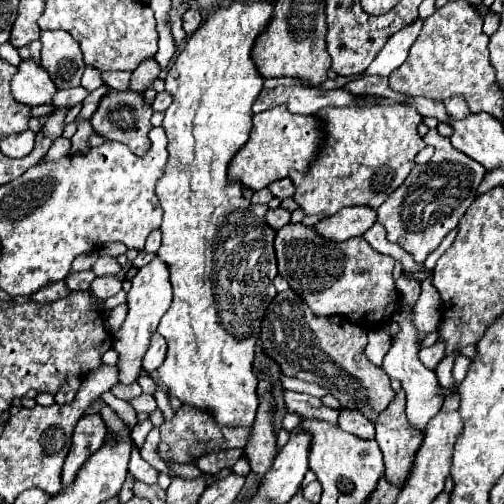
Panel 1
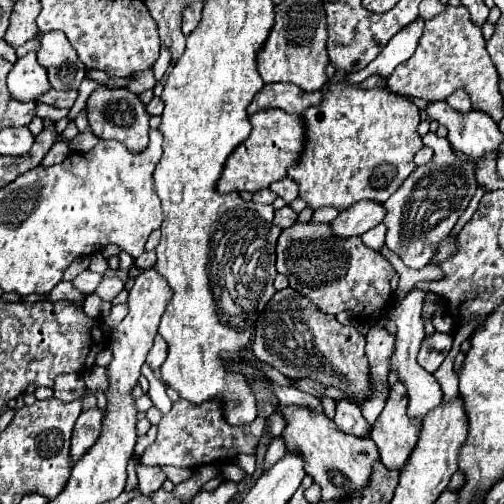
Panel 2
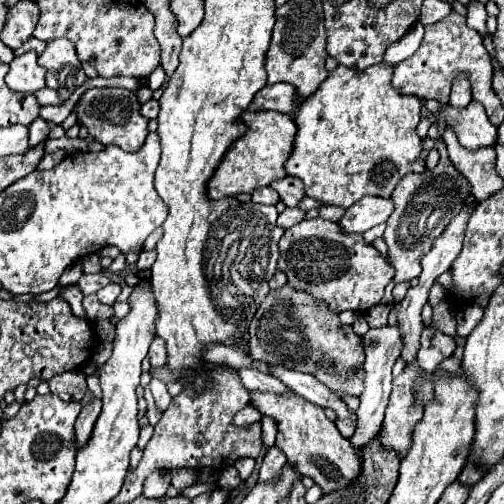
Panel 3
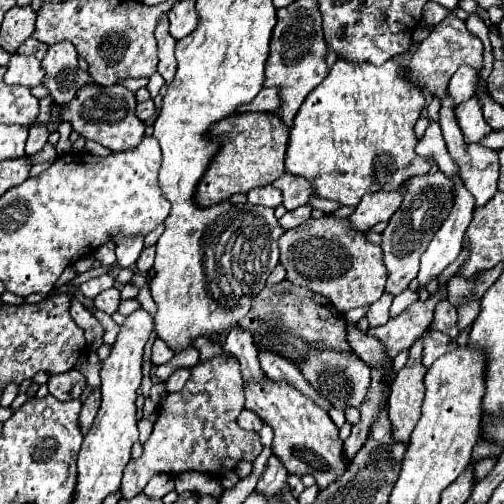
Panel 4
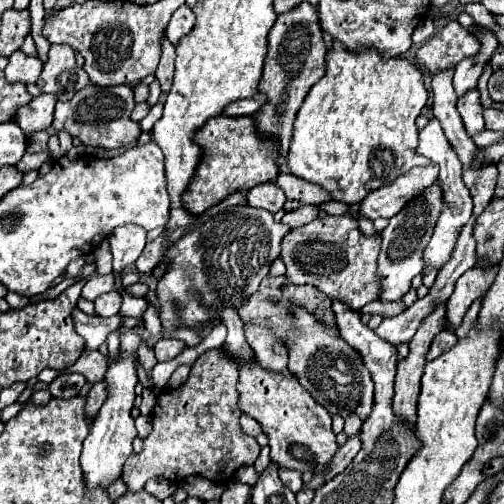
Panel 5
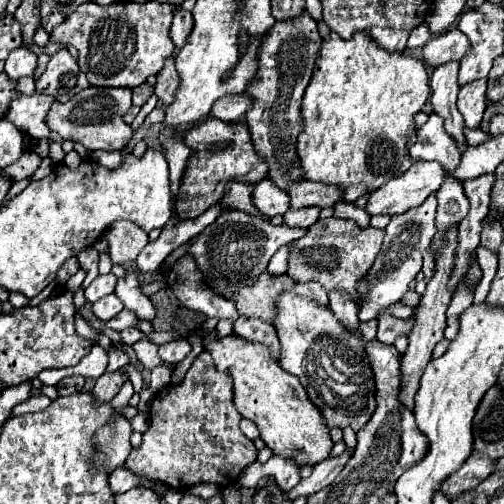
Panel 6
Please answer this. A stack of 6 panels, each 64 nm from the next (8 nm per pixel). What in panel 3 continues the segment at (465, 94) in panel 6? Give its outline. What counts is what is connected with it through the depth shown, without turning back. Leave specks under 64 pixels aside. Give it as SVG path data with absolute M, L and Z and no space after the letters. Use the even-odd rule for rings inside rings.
M470 102L464 108L442 104L438 114L452 132L456 132L460 144L468 150L494 146L498 140L498 128L488 120L482 104Z

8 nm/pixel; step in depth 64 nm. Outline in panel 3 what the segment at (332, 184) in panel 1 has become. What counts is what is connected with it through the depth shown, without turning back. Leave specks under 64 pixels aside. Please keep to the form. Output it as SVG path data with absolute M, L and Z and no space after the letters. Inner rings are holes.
M376 64L372 68L366 68L364 72L358 72L358 70L352 70L352 68L346 68L346 66L338 66L324 82L322 82L322 88L318 88L310 98L306 98L306 102L302 102L298 114L296 114L296 124L298 124L298 132L296 132L296 140L294 140L294 152L290 156L290 160L286 162L286 172L290 176L296 176L304 182L304 192L306 196L322 202L322 204L334 204L334 206L340 206L340 208L350 208L354 202L358 202L360 198L364 196L380 196L380 198L388 198L396 184L410 172L422 172L426 166L422 162L418 162L418 154L422 152L422 140L420 136L416 134L416 126L420 122L420 100L416 96L404 96L400 92L396 92L392 86L390 86L390 80L392 80L392 66L388 64Z

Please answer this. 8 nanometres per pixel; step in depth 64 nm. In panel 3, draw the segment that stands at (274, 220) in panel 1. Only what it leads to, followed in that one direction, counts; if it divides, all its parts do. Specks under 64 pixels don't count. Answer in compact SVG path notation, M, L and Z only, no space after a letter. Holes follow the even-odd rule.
M286 208L282 214L278 214L276 224L280 224L280 228L292 228L294 224L304 220L304 210L300 208Z

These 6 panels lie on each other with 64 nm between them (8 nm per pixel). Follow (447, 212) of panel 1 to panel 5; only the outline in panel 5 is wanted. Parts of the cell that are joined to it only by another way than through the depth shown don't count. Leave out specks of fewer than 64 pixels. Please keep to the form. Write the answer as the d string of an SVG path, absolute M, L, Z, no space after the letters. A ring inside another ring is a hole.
M436 180L436 184L432 188L426 188L422 192L422 196L416 196L414 200L410 200L396 216L390 218L390 224L380 234L382 236L382 250L378 256L378 274L382 278L380 300L394 302L410 290L412 278L416 274L420 274L420 270L422 270L422 250L426 248L428 240L432 238L434 224L436 224L442 208L444 208L442 188L440 188L440 182Z

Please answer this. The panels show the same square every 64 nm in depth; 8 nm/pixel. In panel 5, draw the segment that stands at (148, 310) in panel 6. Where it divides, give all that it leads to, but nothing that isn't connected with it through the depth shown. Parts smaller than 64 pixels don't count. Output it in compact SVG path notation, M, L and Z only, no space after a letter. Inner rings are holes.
M122 292L122 308L120 308L120 314L122 316L142 316L144 310L146 310L146 300L144 298L136 298L136 296L128 296Z

